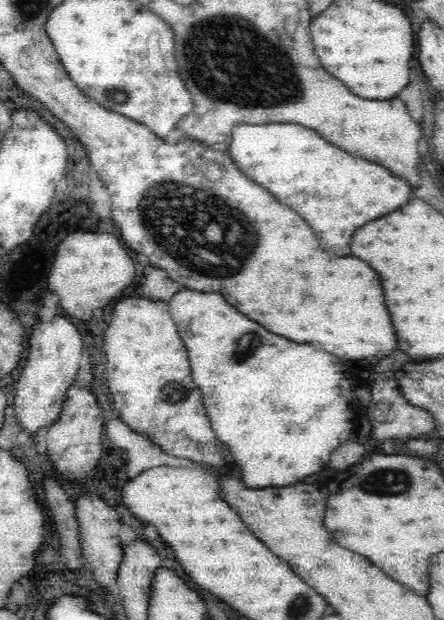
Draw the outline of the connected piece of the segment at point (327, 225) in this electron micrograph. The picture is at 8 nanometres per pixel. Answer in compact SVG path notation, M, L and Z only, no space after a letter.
M240 124L231 132L227 152L241 173L256 180L256 184L260 184L262 188L270 190L280 200L280 204L286 204L294 212L304 216L304 220L308 220L314 234L318 236L320 246L336 256L350 256L350 240L356 228L404 206L404 202L408 202L410 196L410 186L406 184L406 180L392 176L380 164L372 164L368 160L350 156L348 152L328 144L318 132L308 130L301 124Z

